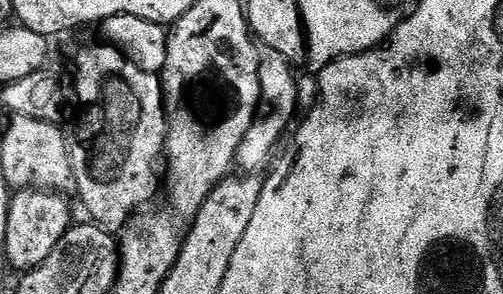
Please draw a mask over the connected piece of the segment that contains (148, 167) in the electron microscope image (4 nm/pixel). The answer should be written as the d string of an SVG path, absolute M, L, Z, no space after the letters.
M103 44L104 46L88 46L85 50L80 50L76 54L76 74L80 77L80 83L77 84L76 90L80 94L84 94L87 90L92 90L96 86L96 74L100 74L100 99L93 106L88 106L84 110L84 115L80 118L80 123L76 126L76 142L82 149L88 153L88 166L77 165L74 170L74 190L80 193L80 202L88 209L88 214L93 223L99 224L103 229L109 232L119 231L127 226L129 218L133 217L156 193L162 190L162 159L164 158L164 136L168 133L168 124L166 121L166 107L164 104L164 88L160 85L160 79L157 75L146 72L142 68L138 68L133 62L128 61L127 57L121 51L117 50L111 44Z

